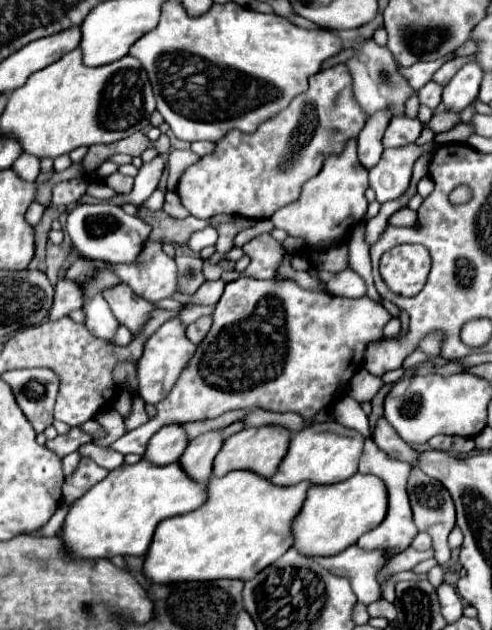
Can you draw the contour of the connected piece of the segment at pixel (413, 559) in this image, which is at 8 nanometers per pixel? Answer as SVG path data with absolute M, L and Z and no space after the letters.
M409 548L409 550L405 550L405 552L401 552L399 556L391 558L391 560L383 566L383 570L379 572L377 580L379 580L379 584L383 584L389 576L393 576L393 574L397 574L397 572L403 572L403 570L411 570L417 562L427 560L427 558L433 558L433 550L427 550L427 552L417 552L417 550Z

